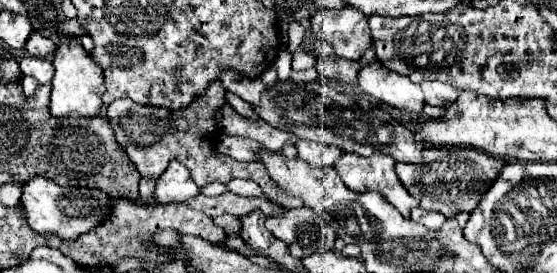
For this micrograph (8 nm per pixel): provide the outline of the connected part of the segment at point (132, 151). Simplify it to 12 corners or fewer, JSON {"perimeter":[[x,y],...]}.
{"perimeter":[[220,80],[192,106],[116,100],[108,122],[142,178],[172,160],[202,188],[256,182],[268,200],[300,208],[262,162],[218,152]]}

